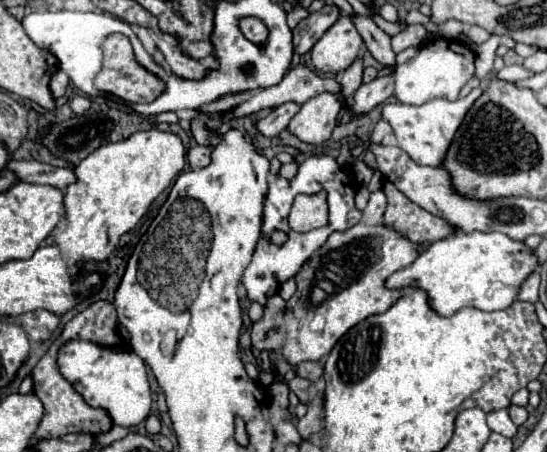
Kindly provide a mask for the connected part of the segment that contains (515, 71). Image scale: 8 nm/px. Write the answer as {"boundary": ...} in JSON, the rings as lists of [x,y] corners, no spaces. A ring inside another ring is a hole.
{"boundary":[[[510,65],[510,67],[504,67],[502,71],[498,71],[496,73],[496,77],[498,79],[502,79],[502,81],[518,81],[518,79],[526,79],[530,73],[524,69],[524,67],[520,67],[520,65]]]}

